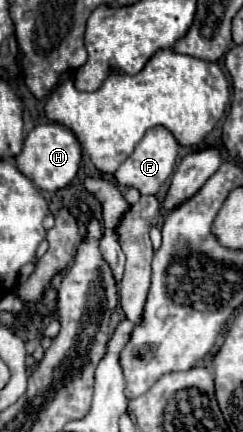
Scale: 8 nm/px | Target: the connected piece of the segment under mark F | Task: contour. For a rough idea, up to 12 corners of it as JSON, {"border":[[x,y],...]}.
{"border":[[154,127],[118,167],[120,187],[158,195],[178,141]]}

